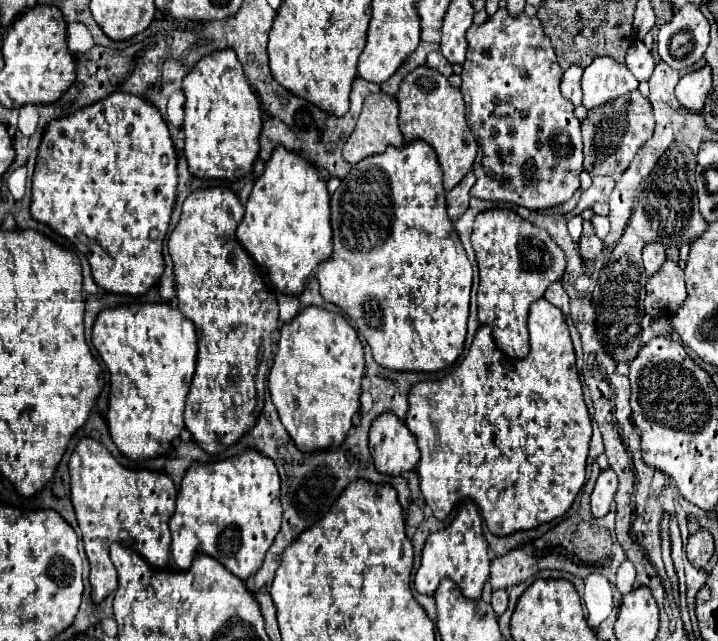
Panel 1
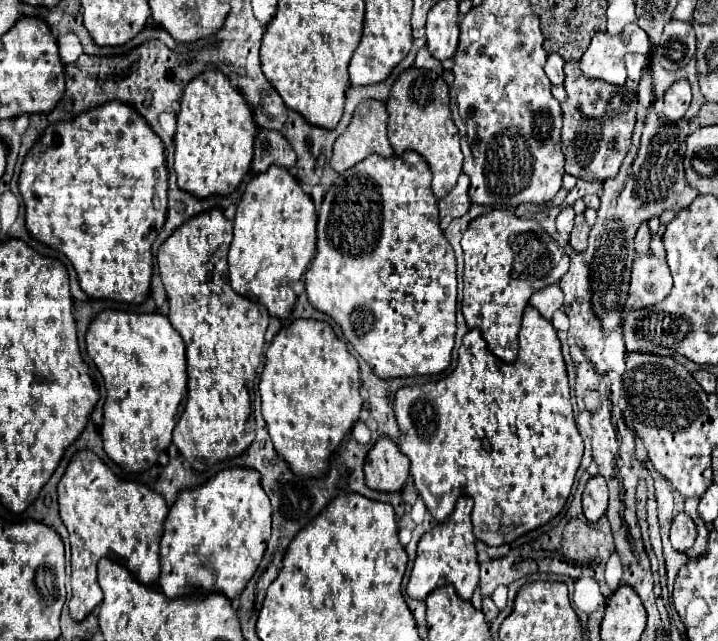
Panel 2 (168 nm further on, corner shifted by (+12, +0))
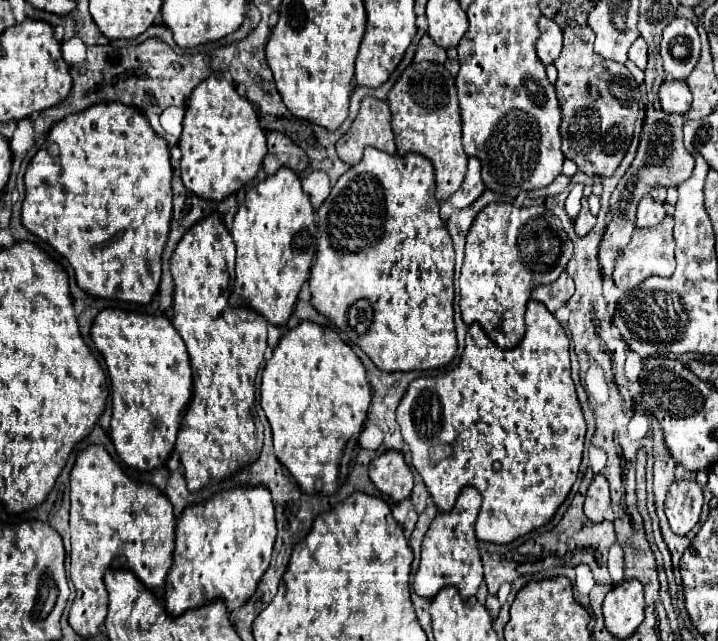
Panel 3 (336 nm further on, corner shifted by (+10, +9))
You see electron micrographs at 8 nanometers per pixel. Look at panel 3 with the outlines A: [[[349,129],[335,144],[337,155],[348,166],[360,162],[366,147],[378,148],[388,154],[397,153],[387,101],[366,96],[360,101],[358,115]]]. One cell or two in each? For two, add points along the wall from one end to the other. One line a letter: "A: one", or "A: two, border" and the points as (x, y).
A: one

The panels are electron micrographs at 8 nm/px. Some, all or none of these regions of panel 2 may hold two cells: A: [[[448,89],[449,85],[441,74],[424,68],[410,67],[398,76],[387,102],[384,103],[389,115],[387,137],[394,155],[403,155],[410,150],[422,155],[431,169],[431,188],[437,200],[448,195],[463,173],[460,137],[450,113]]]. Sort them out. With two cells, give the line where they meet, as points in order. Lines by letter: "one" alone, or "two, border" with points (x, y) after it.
A: one

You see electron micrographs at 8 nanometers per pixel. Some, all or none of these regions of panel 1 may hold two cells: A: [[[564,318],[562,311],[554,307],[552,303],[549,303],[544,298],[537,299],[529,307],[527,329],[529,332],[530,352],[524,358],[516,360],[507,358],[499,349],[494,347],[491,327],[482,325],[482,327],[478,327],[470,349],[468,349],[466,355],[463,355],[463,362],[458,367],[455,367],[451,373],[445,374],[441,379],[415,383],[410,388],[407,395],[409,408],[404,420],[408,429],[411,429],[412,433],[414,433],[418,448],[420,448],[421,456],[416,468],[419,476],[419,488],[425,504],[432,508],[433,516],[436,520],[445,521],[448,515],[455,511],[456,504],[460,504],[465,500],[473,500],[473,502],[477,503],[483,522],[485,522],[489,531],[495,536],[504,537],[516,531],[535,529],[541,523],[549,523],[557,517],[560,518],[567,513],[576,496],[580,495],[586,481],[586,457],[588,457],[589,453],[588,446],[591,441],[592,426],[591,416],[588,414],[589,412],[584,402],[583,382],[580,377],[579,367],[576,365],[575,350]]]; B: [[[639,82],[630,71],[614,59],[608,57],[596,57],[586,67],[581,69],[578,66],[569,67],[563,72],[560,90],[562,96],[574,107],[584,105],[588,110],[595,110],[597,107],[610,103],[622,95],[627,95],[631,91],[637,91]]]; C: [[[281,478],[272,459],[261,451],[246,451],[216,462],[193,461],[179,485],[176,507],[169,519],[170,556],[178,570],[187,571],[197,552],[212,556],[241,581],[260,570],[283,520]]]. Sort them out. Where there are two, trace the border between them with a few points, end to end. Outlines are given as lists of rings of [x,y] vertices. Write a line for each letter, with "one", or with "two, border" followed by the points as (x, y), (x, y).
A: one
B: two, border (583, 70), (580, 79), (582, 104)
C: one

